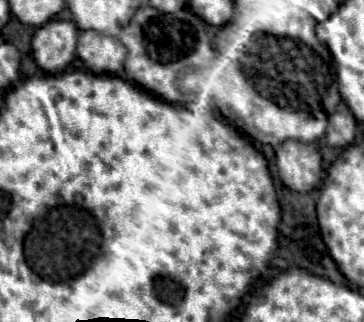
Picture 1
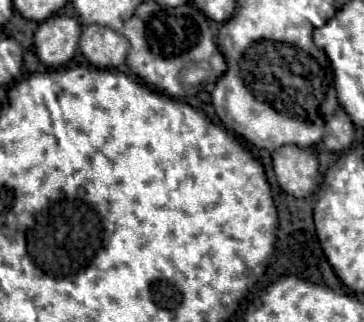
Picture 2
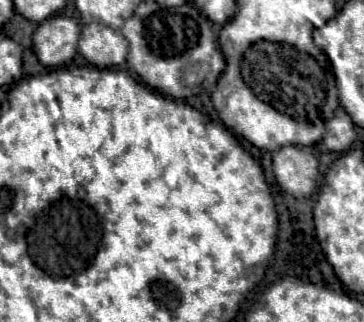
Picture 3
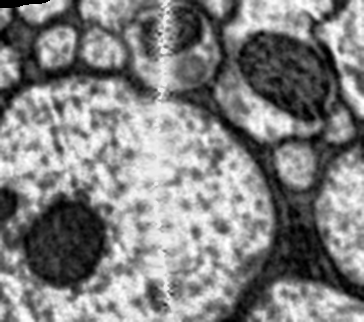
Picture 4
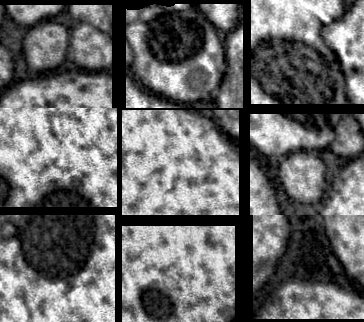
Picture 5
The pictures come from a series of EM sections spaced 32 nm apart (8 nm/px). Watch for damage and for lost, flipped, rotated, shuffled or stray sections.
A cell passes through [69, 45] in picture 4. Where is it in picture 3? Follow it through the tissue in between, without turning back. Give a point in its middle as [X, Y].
[56, 42]

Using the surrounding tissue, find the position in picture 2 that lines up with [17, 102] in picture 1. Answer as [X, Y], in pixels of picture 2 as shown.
[20, 97]

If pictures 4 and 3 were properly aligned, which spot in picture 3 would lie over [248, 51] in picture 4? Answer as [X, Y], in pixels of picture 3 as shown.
[248, 57]

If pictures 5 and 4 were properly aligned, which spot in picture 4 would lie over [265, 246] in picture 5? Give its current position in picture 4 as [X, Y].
[256, 243]

